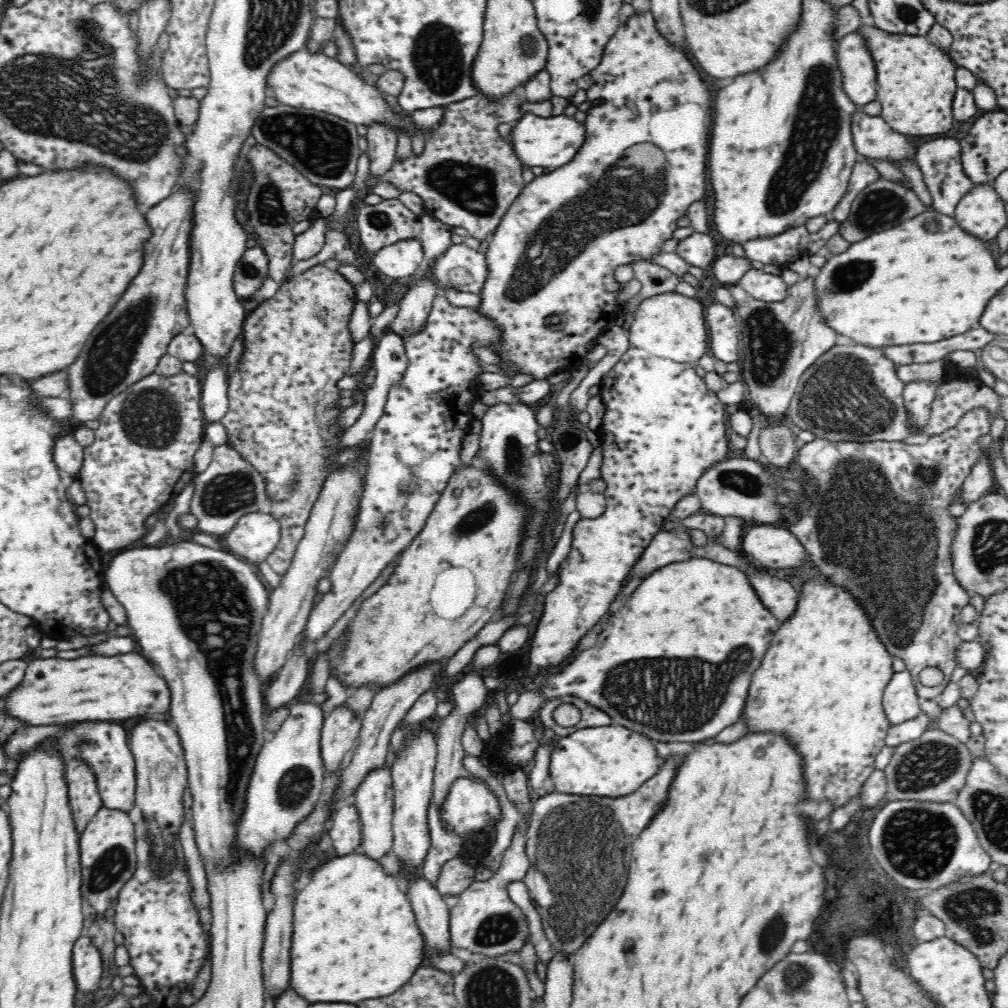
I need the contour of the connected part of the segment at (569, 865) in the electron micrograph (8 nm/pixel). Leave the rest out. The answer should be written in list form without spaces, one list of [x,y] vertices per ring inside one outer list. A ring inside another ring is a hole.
[[[676,762],[662,764],[660,772],[640,786],[638,792],[624,798],[608,798],[595,795],[572,795],[552,792],[534,802],[531,821],[526,833],[526,854],[530,858],[530,870],[523,878],[534,906],[541,914],[545,936],[551,942],[553,950],[563,950],[565,954],[574,954],[592,932],[604,922],[608,912],[618,902],[630,866],[632,840],[648,826],[648,822],[664,808],[668,802],[668,788],[676,774]]]

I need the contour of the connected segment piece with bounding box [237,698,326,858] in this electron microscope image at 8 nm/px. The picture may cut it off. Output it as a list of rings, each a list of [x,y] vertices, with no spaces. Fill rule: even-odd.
[[[306,698],[292,703],[289,709],[290,714],[281,724],[280,730],[276,732],[276,738],[266,742],[258,754],[256,768],[248,785],[246,806],[238,825],[239,846],[253,852],[256,858],[262,858],[262,848],[268,846],[270,842],[282,842],[286,840],[286,836],[290,836],[294,826],[314,810],[323,790],[322,780],[326,771],[322,759],[322,728],[326,714],[322,710],[322,704]]]

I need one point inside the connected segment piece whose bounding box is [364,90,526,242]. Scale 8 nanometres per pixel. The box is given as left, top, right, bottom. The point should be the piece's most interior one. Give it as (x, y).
(467, 175)

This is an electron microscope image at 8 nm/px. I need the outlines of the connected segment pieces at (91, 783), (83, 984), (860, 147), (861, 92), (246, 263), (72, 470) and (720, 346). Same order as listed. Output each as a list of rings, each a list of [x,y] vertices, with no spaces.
[[[71,759],[66,764],[65,777],[76,830],[81,833],[103,807],[96,775],[86,761]]]
[[[80,936],[72,950],[72,974],[78,994],[92,993],[102,974],[100,951],[88,936]]]
[[[862,110],[852,115],[851,126],[854,146],[860,158],[890,162],[899,167],[902,163],[914,163],[917,166],[917,147],[906,135],[896,132],[881,116],[868,116]]]
[[[859,30],[842,36],[838,42],[837,65],[843,76],[843,89],[859,108],[877,95],[876,65],[871,54]]]
[[[259,244],[248,248],[234,272],[234,291],[241,299],[250,299],[269,278],[270,259]]]
[[[62,435],[56,439],[53,457],[60,472],[66,479],[79,479],[82,463],[84,462],[84,448],[74,439],[73,435]]]
[[[714,303],[705,310],[710,350],[722,362],[739,362],[739,330],[736,316],[729,307]]]

